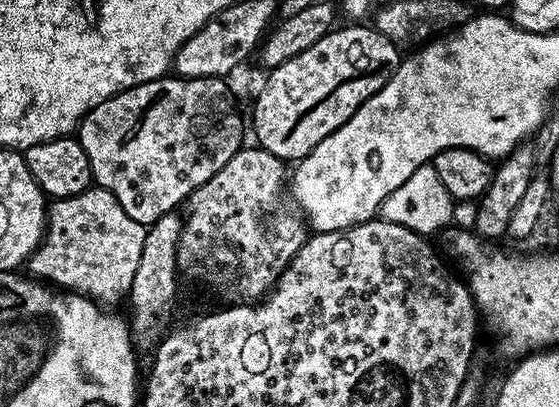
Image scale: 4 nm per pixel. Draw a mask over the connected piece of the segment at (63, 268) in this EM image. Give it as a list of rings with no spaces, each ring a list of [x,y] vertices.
[[[97,186],[88,187],[75,196],[54,200],[46,214],[46,231],[42,234],[38,249],[30,255],[29,275],[67,292],[88,296],[99,306],[111,306],[121,300],[123,303],[129,297],[132,278],[136,278],[136,269],[140,267],[146,230],[147,225],[136,222],[136,218],[128,218],[124,206],[116,202],[111,192]]]

